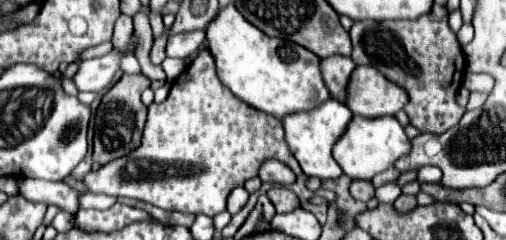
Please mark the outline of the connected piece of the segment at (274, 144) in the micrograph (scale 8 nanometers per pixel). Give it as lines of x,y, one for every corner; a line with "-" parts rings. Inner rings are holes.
203,49
195,61
175,79
171,85
169,97
163,103
151,103
147,123
143,129
141,147
135,153
115,159
109,165
103,165
97,171
89,171
83,177
87,191
103,193
111,197
133,197
165,211
179,211
179,213
203,213
215,217
217,213
225,211
227,195
243,185
247,179
257,177
259,167
265,159
279,159
293,169
295,175
303,175
297,159
289,153
283,123
273,115
257,111
237,99
217,77
215,59
209,49

